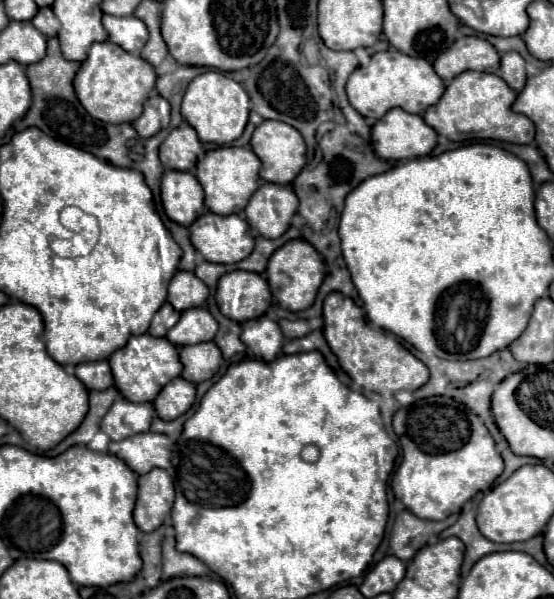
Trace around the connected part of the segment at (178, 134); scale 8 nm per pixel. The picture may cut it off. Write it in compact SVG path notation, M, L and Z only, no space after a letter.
M183 122L163 140L159 148L159 158L161 164L169 170L191 172L197 164L201 150L203 146L197 138L197 132L187 122Z

